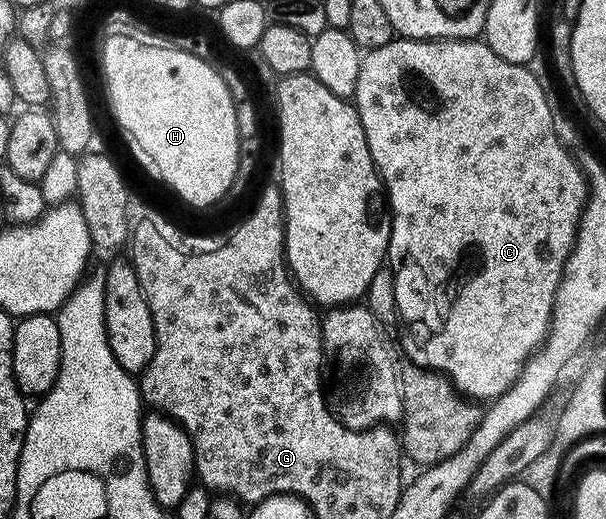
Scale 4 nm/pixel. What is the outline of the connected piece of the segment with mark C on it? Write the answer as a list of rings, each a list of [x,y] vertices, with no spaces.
[[[393,37],[393,39],[391,39],[391,40],[390,40],[390,42],[388,42],[388,43],[387,43],[387,44],[386,44],[386,45],[382,45],[382,49],[374,49],[374,50],[373,50],[373,51],[370,51],[370,52],[367,52],[367,54],[365,54],[365,55],[364,55],[364,56],[363,56],[363,58],[361,58],[361,60],[360,60],[360,72],[359,72],[359,73],[358,73],[358,85],[357,85],[357,86],[356,86],[356,93],[355,93],[355,96],[354,96],[354,106],[355,106],[355,108],[356,108],[356,112],[357,112],[357,113],[358,113],[358,117],[359,117],[359,118],[360,118],[360,120],[361,120],[361,121],[362,121],[362,129],[363,129],[363,130],[364,130],[364,132],[365,132],[365,133],[366,133],[366,145],[367,145],[367,146],[368,146],[368,148],[369,148],[369,149],[370,149],[370,157],[371,157],[371,158],[372,158],[372,160],[373,160],[373,161],[374,161],[374,165],[375,165],[375,166],[376,166],[376,171],[377,171],[377,173],[378,173],[378,174],[379,174],[379,175],[380,175],[380,182],[381,182],[381,184],[382,184],[382,187],[383,187],[383,190],[384,190],[384,191],[385,191],[385,192],[386,192],[386,207],[387,207],[387,210],[388,210],[388,211],[389,211],[389,212],[390,212],[390,214],[391,214],[391,217],[392,217],[392,228],[391,228],[391,229],[390,229],[390,241],[389,241],[389,242],[388,242],[388,254],[387,254],[387,256],[386,256],[386,263],[387,263],[387,266],[388,266],[388,267],[389,267],[389,268],[390,268],[390,267],[391,267],[391,266],[392,266],[392,299],[393,299],[393,301],[394,301],[394,302],[396,302],[396,311],[397,311],[397,313],[398,313],[398,314],[400,314],[400,319],[401,319],[401,321],[402,321],[402,322],[404,322],[404,324],[402,324],[402,325],[401,325],[401,327],[400,327],[400,343],[401,343],[401,345],[402,345],[402,346],[404,346],[404,351],[405,351],[405,353],[406,353],[406,354],[408,354],[408,355],[405,355],[405,356],[406,356],[406,359],[407,359],[407,362],[410,362],[410,363],[415,363],[415,364],[416,364],[416,365],[418,365],[418,366],[420,366],[420,367],[427,367],[427,368],[428,368],[428,369],[430,369],[430,370],[432,370],[432,371],[437,371],[437,372],[439,372],[439,373],[440,373],[440,374],[442,374],[442,375],[444,375],[444,376],[447,376],[447,379],[448,379],[448,380],[449,380],[449,382],[451,382],[451,383],[452,383],[452,385],[453,385],[453,387],[455,387],[455,388],[456,388],[456,390],[457,390],[457,391],[458,391],[458,392],[459,392],[459,393],[460,393],[460,395],[462,395],[462,396],[465,396],[465,397],[467,397],[467,398],[468,398],[468,399],[470,399],[470,400],[475,400],[475,401],[493,401],[493,400],[496,400],[496,398],[498,398],[498,396],[499,396],[499,395],[500,395],[500,394],[504,394],[504,393],[506,393],[506,391],[507,391],[507,390],[508,390],[508,389],[510,389],[510,387],[511,387],[511,386],[512,386],[512,385],[514,385],[514,383],[515,383],[515,381],[516,381],[516,379],[517,379],[517,377],[518,377],[518,376],[519,376],[519,375],[520,375],[520,371],[521,371],[521,370],[523,370],[523,368],[524,368],[524,366],[525,366],[525,365],[526,365],[526,363],[527,363],[527,361],[528,361],[528,359],[529,359],[529,358],[531,358],[531,356],[532,356],[532,355],[533,355],[533,354],[535,354],[535,352],[536,352],[536,351],[537,351],[537,350],[539,350],[539,348],[540,348],[540,346],[541,346],[541,343],[543,343],[543,342],[544,342],[544,340],[545,340],[545,339],[546,339],[546,338],[547,338],[547,336],[548,336],[548,330],[549,330],[549,327],[550,327],[550,325],[551,325],[551,323],[552,323],[552,308],[553,308],[553,307],[554,307],[554,305],[555,305],[555,293],[556,293],[556,290],[557,290],[557,289],[558,289],[558,288],[559,288],[559,283],[560,283],[560,279],[561,279],[561,278],[562,278],[562,277],[563,277],[563,271],[564,271],[564,263],[565,263],[565,262],[566,262],[566,261],[567,261],[567,259],[568,259],[568,255],[569,255],[569,254],[570,254],[570,253],[571,253],[571,251],[572,251],[572,244],[573,244],[573,243],[574,243],[574,241],[575,241],[575,239],[576,239],[576,230],[577,230],[577,227],[578,227],[578,225],[579,225],[579,221],[580,221],[580,215],[581,215],[581,214],[582,214],[582,213],[583,213],[583,211],[584,211],[584,207],[585,207],[585,203],[586,203],[586,202],[587,202],[587,200],[588,200],[588,197],[589,197],[589,185],[588,185],[588,180],[587,180],[587,179],[585,179],[585,178],[584,178],[584,173],[583,173],[583,169],[581,169],[581,168],[580,168],[580,167],[579,167],[579,166],[578,166],[578,165],[577,165],[577,164],[576,164],[576,161],[575,161],[575,159],[574,159],[574,157],[573,157],[573,156],[572,156],[572,155],[571,155],[571,153],[570,153],[570,152],[568,152],[568,151],[567,151],[567,150],[566,150],[566,148],[564,148],[564,146],[563,146],[563,145],[562,145],[562,141],[560,141],[560,140],[559,140],[559,136],[558,136],[558,135],[557,135],[557,134],[556,134],[556,133],[554,133],[554,124],[553,124],[553,118],[552,118],[552,116],[551,116],[551,111],[552,111],[552,109],[553,109],[553,108],[554,108],[554,107],[553,107],[553,104],[552,104],[552,103],[551,103],[551,102],[550,102],[550,103],[548,103],[548,95],[547,95],[547,93],[546,93],[546,92],[544,92],[544,87],[543,87],[543,85],[542,85],[542,84],[540,84],[540,79],[539,79],[539,77],[538,77],[538,76],[536,76],[536,75],[535,75],[535,73],[534,73],[534,72],[532,72],[532,71],[528,71],[528,70],[532,70],[532,69],[529,69],[529,68],[528,68],[528,67],[527,67],[527,66],[525,66],[525,64],[522,64],[522,63],[511,63],[511,62],[510,62],[510,61],[506,61],[506,60],[505,60],[505,59],[503,59],[503,58],[502,58],[502,57],[498,57],[498,53],[494,53],[494,49],[490,49],[490,48],[489,48],[489,47],[488,47],[488,44],[487,44],[487,43],[485,43],[485,42],[483,42],[483,41],[481,41],[481,40],[480,40],[480,39],[479,39],[479,38],[475,38],[475,39],[405,39],[405,38],[403,38],[403,37]]]

